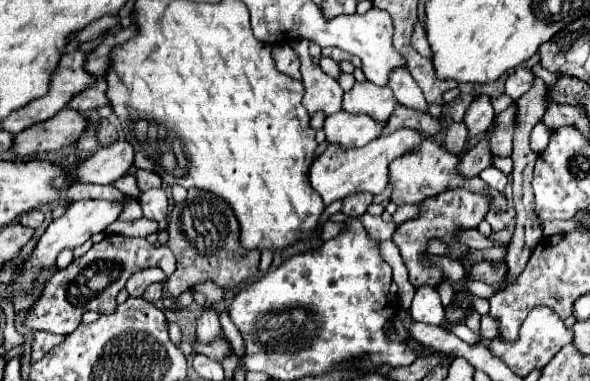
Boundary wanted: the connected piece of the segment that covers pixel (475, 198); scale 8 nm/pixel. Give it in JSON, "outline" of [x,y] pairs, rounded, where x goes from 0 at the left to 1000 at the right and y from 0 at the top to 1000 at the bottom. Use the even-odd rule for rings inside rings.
{"outline":[[[758,496],[751,507],[744,507],[741,517],[731,517],[731,522],[720,522],[714,533],[714,570],[703,575],[703,580],[690,580],[683,591],[676,591],[666,612],[666,638],[676,648],[680,659],[680,675],[683,675],[683,690],[693,711],[693,738],[703,759],[717,753],[717,748],[727,748],[727,753],[741,753],[747,738],[758,738],[771,769],[778,764],[792,764],[785,748],[778,743],[768,743],[761,732],[754,732],[751,711],[744,701],[717,701],[714,696],[714,680],[720,669],[727,669],[724,659],[724,643],[731,627],[744,627],[751,633],[761,659],[754,664],[758,675],[764,675],[768,685],[778,685],[785,701],[788,701],[788,727],[798,732],[795,722],[795,706],[798,706],[798,685],[795,685],[795,654],[792,643],[781,643],[775,638],[771,617],[778,606],[788,606],[788,601],[808,601],[808,591],[822,575],[822,564],[829,559],[829,538],[832,538],[832,512],[829,501],[819,501],[819,507],[805,507],[805,501],[788,501],[788,496]]]}

